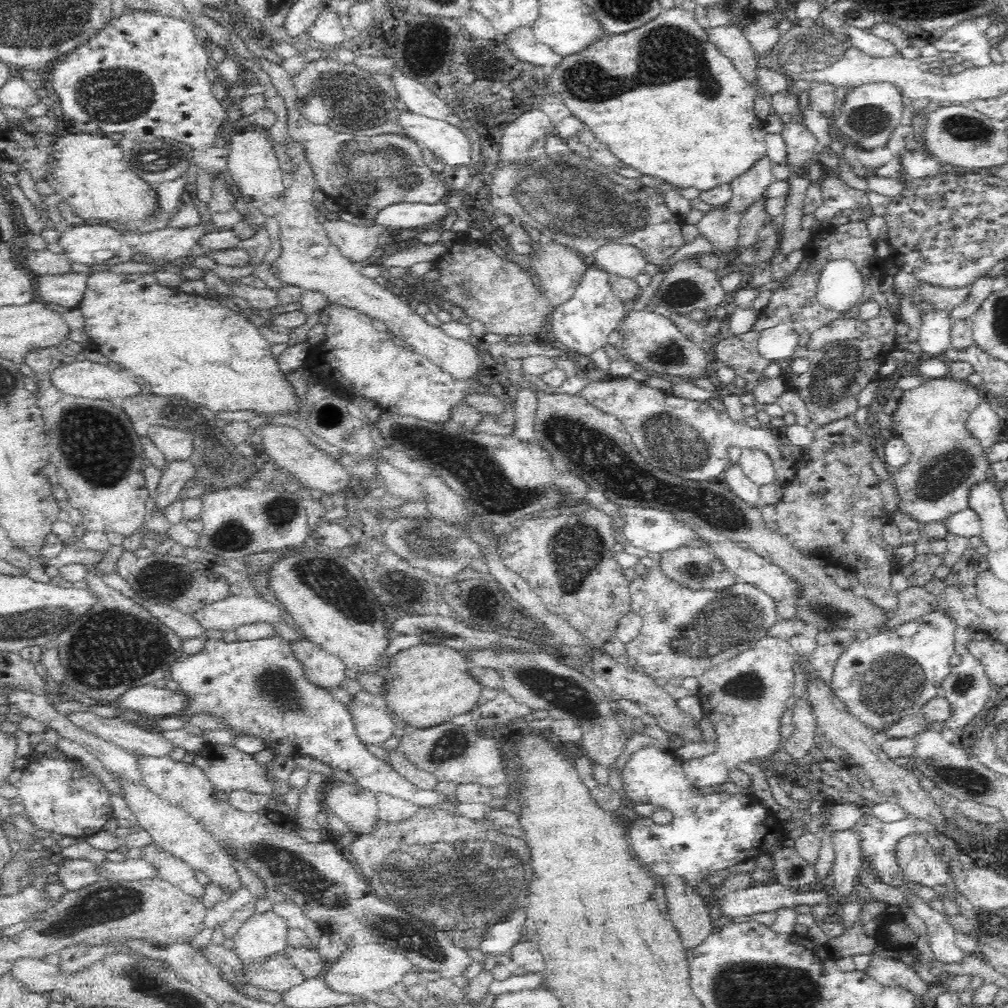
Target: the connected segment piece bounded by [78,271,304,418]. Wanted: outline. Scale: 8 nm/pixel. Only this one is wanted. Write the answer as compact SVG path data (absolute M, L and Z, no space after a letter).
M96 271L89 274L88 289L78 309L86 318L83 331L90 337L90 348L106 356L111 365L115 365L118 362L126 370L132 370L132 372L136 372L136 376L144 378L150 384L150 391L147 391L149 394L184 397L184 399L200 404L214 412L250 410L256 416L294 416L294 418L300 418L298 414L304 412L304 404L300 400L300 395L296 394L294 383L288 380L288 376L279 368L276 358L272 356L270 341L267 341L263 334L260 334L259 328L242 316L242 314L236 314L234 310L230 310L228 306L222 306L220 302L216 302L212 298L202 298L202 296L179 292L175 288L161 286L156 278L148 273L116 274L112 271Z

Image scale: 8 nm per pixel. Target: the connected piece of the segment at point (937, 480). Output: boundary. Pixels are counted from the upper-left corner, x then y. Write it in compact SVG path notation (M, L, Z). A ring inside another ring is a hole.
M928 378L916 388L905 390L898 400L898 408L891 415L893 437L908 445L907 461L898 468L890 470L890 480L898 495L899 512L925 524L941 522L953 514L969 507L972 488L992 480L990 461L984 442L973 436L967 428L970 414L982 402L982 394L976 392L969 382L944 378Z

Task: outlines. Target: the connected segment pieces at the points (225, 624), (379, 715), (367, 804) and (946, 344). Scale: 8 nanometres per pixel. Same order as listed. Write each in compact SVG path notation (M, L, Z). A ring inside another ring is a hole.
M244 593L228 596L224 600L204 606L192 615L196 616L206 630L219 630L223 633L246 624L268 623L286 626L291 623L288 612L284 612L280 606L260 597L250 598L249 593L248 598L244 598Z
M354 697L354 704L348 710L354 719L356 734L364 744L381 745L382 742L390 740L399 724L379 703L369 706Z
M331 780L325 785L322 795L323 809L336 814L350 827L355 836L371 834L379 822L379 807L375 792L362 789L357 783L335 783Z
M939 310L935 314L922 317L920 336L916 342L924 358L944 358L945 353L951 348L950 315L947 311Z

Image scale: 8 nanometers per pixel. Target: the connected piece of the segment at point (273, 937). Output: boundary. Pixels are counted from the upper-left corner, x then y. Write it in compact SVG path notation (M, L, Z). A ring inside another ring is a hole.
M272 910L261 914L256 912L236 932L232 949L244 966L263 962L287 948L288 929L287 922Z

